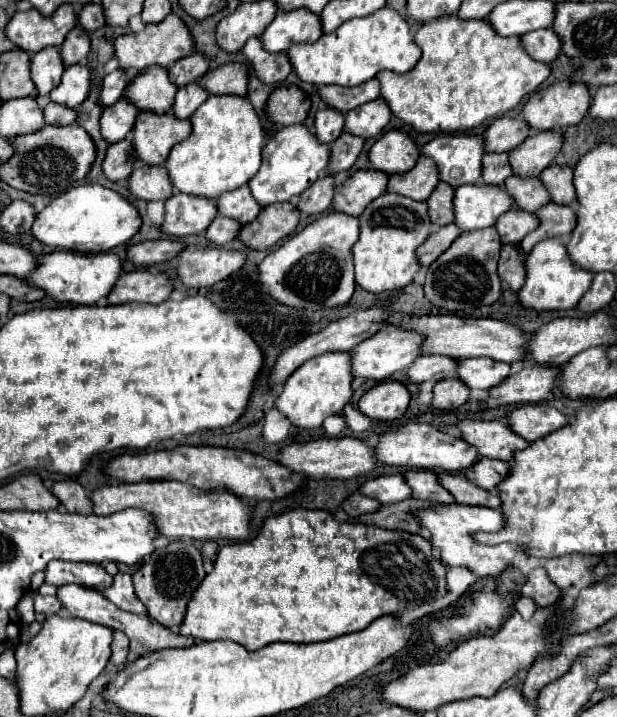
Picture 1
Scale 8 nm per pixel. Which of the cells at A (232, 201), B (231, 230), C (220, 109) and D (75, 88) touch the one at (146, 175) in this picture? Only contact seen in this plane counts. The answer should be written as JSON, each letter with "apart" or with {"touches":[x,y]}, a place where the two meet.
{"A":"apart","B":"apart","C":{"touches":[170,178]},"D":"apart"}

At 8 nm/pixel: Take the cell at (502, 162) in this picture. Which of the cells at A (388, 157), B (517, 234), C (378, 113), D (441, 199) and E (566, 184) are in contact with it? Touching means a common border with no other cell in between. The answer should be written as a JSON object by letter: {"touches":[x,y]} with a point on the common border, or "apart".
{"A":"apart","B":"apart","C":"apart","D":"apart","E":"apart"}

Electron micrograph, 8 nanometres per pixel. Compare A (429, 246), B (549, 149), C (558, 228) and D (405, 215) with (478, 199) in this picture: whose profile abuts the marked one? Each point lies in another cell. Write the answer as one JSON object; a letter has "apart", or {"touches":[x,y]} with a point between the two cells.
{"A":{"touches":[458,226]},"B":"apart","C":"apart","D":"apart"}

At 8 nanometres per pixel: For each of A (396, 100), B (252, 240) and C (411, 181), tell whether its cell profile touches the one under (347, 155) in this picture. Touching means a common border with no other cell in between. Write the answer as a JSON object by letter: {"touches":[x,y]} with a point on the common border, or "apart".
{"A":"apart","B":"apart","C":"apart"}

